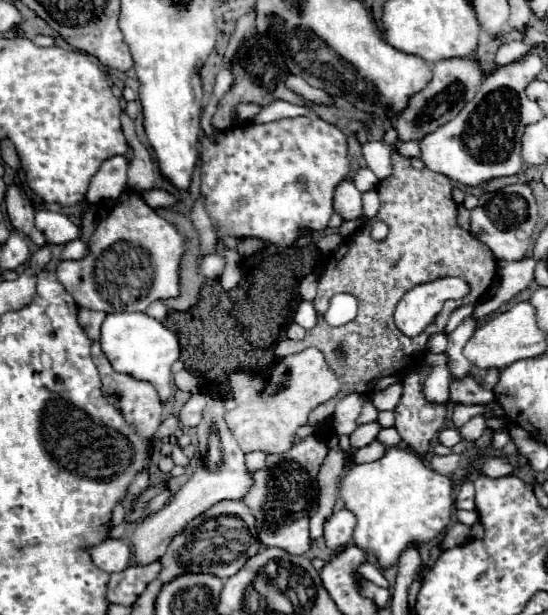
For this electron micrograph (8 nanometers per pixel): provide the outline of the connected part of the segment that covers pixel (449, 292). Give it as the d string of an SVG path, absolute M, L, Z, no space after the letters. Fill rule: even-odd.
M439 278L427 284L419 284L399 300L395 310L395 324L403 334L417 336L435 320L445 300L463 298L467 294L469 284L461 278Z

